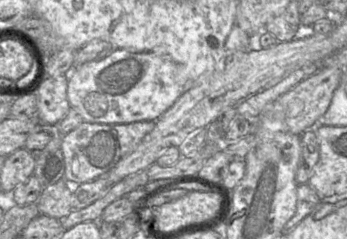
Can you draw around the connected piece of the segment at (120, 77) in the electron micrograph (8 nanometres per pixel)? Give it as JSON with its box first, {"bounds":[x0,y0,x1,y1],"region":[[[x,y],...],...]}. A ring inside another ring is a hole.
{"bounds":[67,49,183,124],"region":[[[116,49],[105,58],[74,66],[69,73],[67,98],[70,106],[83,118],[83,122],[100,124],[128,124],[139,121],[156,121],[183,93],[175,79],[171,61],[154,52],[131,52]]]}

